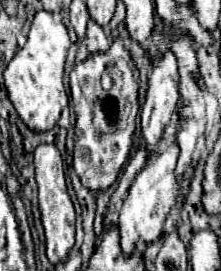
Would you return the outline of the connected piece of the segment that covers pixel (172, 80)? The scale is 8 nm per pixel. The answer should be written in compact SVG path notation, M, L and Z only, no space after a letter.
M170 50L162 54L160 60L154 62L152 74L148 76L148 96L142 106L142 138L144 144L154 150L154 154L160 152L158 142L162 136L164 126L170 122L172 112L176 110L176 104L180 100L178 94L178 62Z

